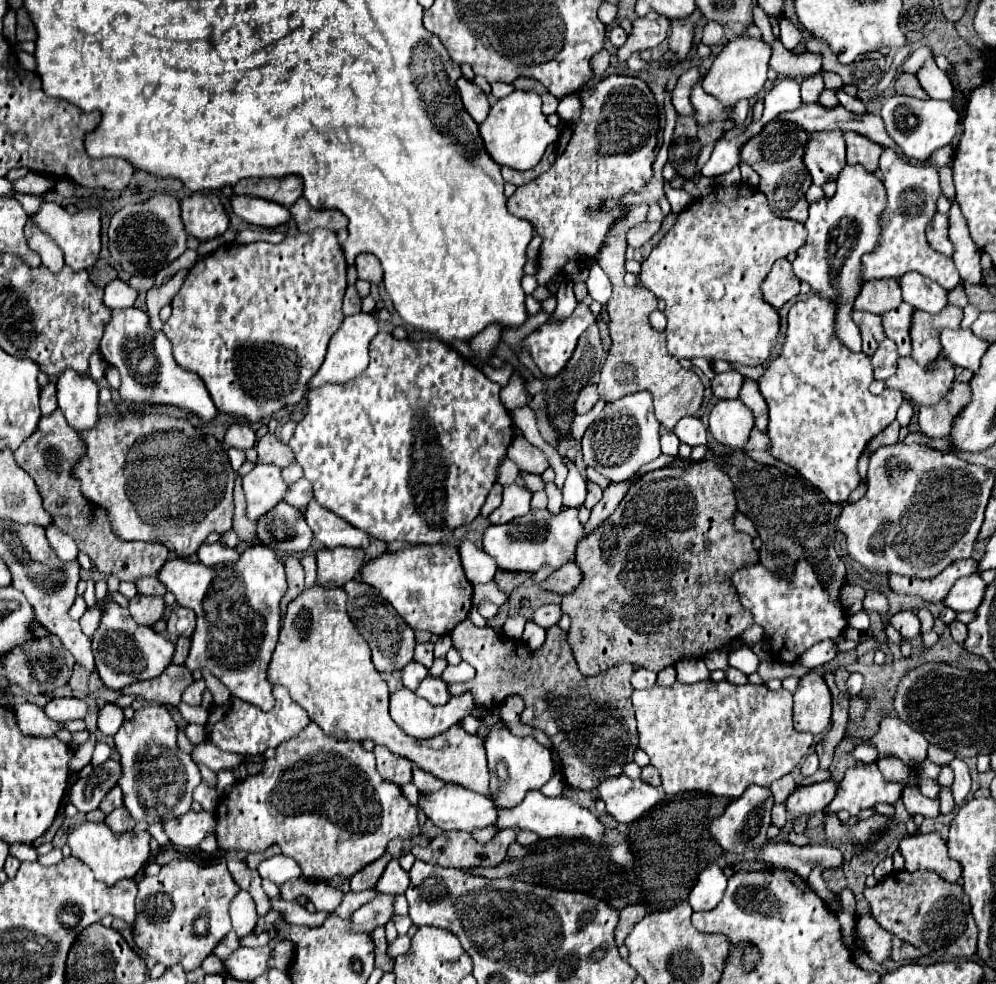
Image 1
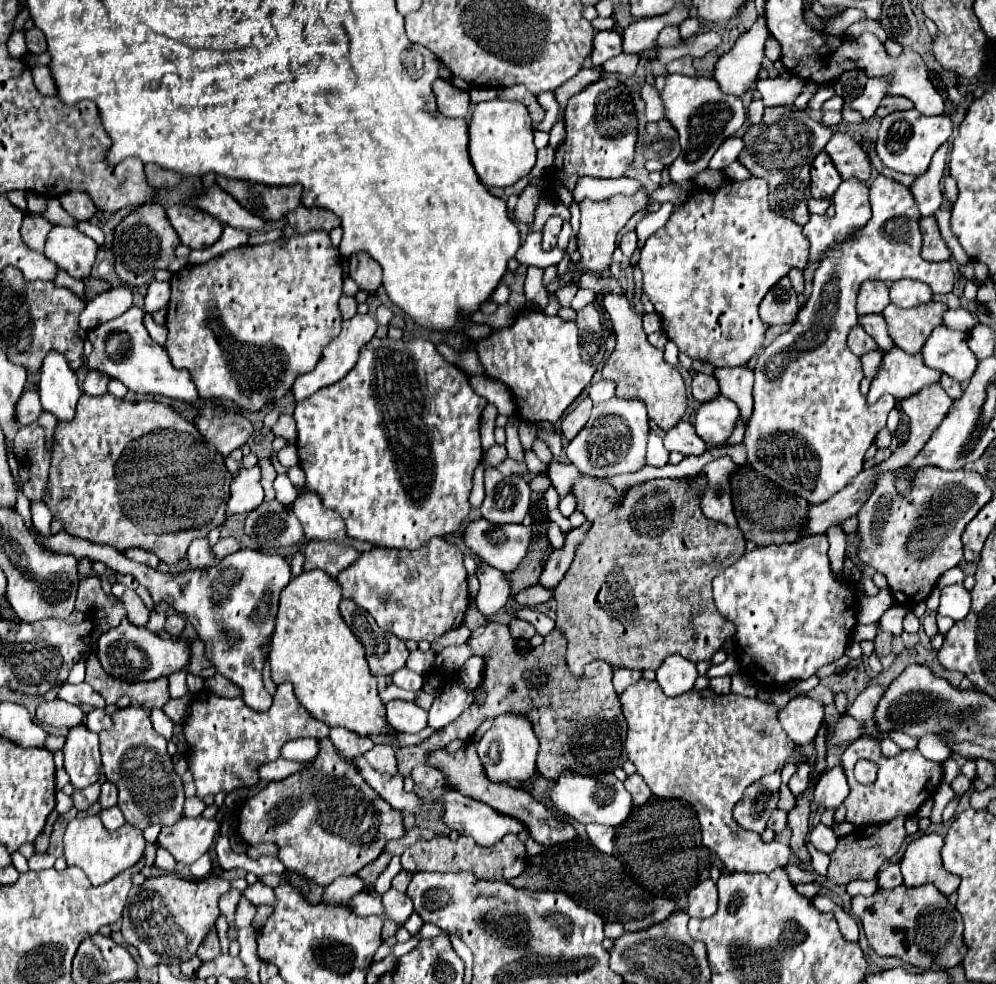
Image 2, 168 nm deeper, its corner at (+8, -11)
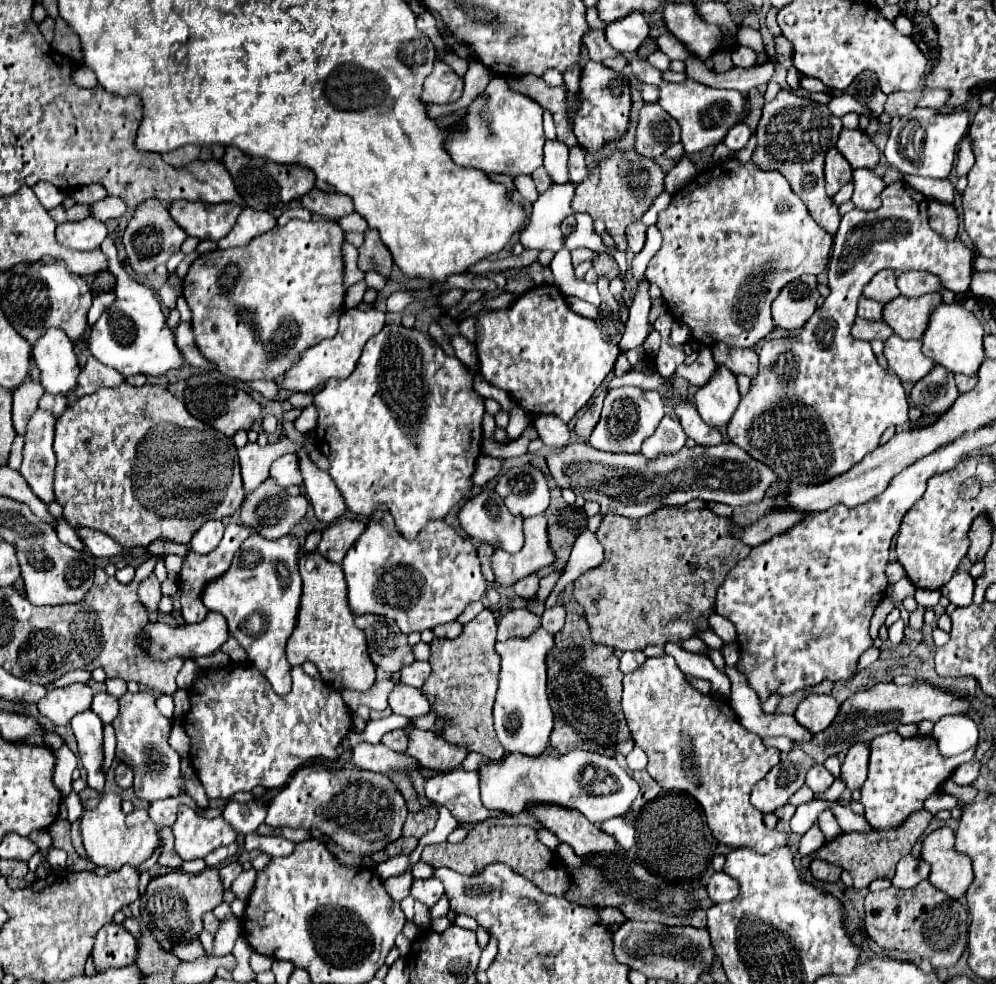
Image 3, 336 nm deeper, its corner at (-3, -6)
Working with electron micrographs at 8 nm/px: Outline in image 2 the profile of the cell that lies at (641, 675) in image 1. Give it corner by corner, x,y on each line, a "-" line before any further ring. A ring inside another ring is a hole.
617,668
613,674
613,686
617,694
623,694
625,688
629,688
631,684
637,684
641,680
641,672
639,670
625,670
625,668

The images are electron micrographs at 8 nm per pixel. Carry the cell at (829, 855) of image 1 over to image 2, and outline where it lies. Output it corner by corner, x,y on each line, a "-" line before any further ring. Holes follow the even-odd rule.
639,680
621,694
623,716
627,718
629,732
625,740
625,750
629,760
635,764
637,774
643,776
645,784
659,798
681,798
689,802
699,818
703,844
711,848
725,864
729,872
763,872
769,874
775,868
789,864
789,846
779,842
765,844
757,834
741,830
733,820
733,806
743,796
745,788
759,782
761,776
779,772
793,756
797,756
797,746
785,736
777,716
779,706
761,702
757,698
737,696
737,694
715,694
711,690
689,690
675,698
661,692
657,682

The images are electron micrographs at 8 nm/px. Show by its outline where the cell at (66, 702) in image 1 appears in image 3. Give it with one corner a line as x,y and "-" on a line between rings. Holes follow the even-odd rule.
72,683
68,687
50,689
36,705
56,727
64,727
76,713
90,709
90,703
92,689
86,683

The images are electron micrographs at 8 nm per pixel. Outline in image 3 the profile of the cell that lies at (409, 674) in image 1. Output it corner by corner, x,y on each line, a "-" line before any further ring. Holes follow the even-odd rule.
414,661
412,665
402,667
400,671
400,681
406,685
412,685
416,689
420,689
426,681
426,677
430,675
430,663
426,661

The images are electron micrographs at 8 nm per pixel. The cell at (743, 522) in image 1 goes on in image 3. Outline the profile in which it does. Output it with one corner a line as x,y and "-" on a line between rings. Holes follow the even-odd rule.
574,441
550,453
546,463
560,487
572,487
576,495
598,501
604,515
618,513
632,519
650,515
658,511
658,507
674,507
692,499
744,507
748,503
758,503
768,487
778,481
770,467
752,459
734,443
712,447
696,445
694,449
684,447
678,453
662,453
656,459
646,459
642,453
604,453
590,447
588,441

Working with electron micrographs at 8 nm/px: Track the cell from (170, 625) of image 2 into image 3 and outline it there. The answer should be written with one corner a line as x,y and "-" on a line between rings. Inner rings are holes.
228,523
226,525
226,531
224,531
224,537
222,541
218,543
218,547
206,555
198,555
194,551
188,551
188,555
184,557
184,563
182,563
182,571
178,575
178,581
180,581
180,601
182,601
182,617
186,623
196,623
196,621
202,621
206,615
208,615
208,609
206,605
202,603
202,591
204,591
204,585
208,581
214,581
218,577
222,577
228,569
230,569
230,563
234,559
234,553
240,549
240,545
252,535
250,527
246,525
240,525
240,523

